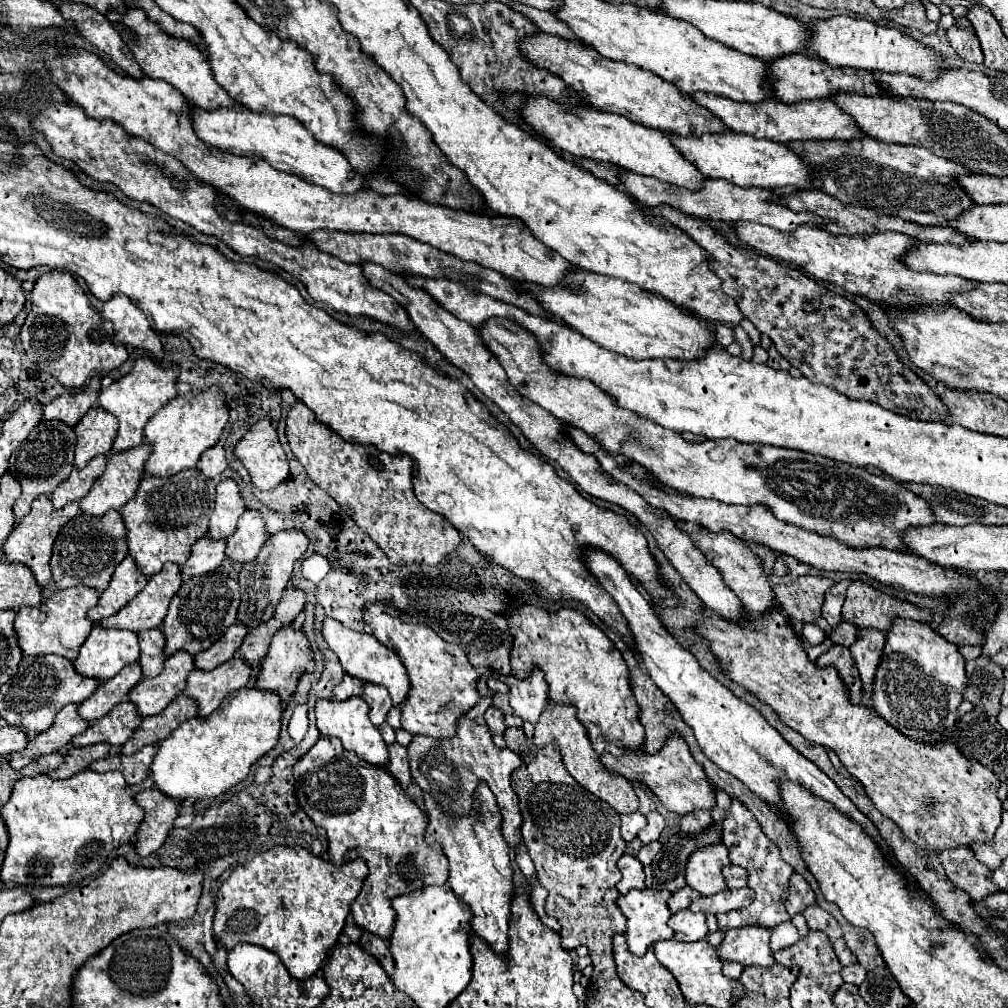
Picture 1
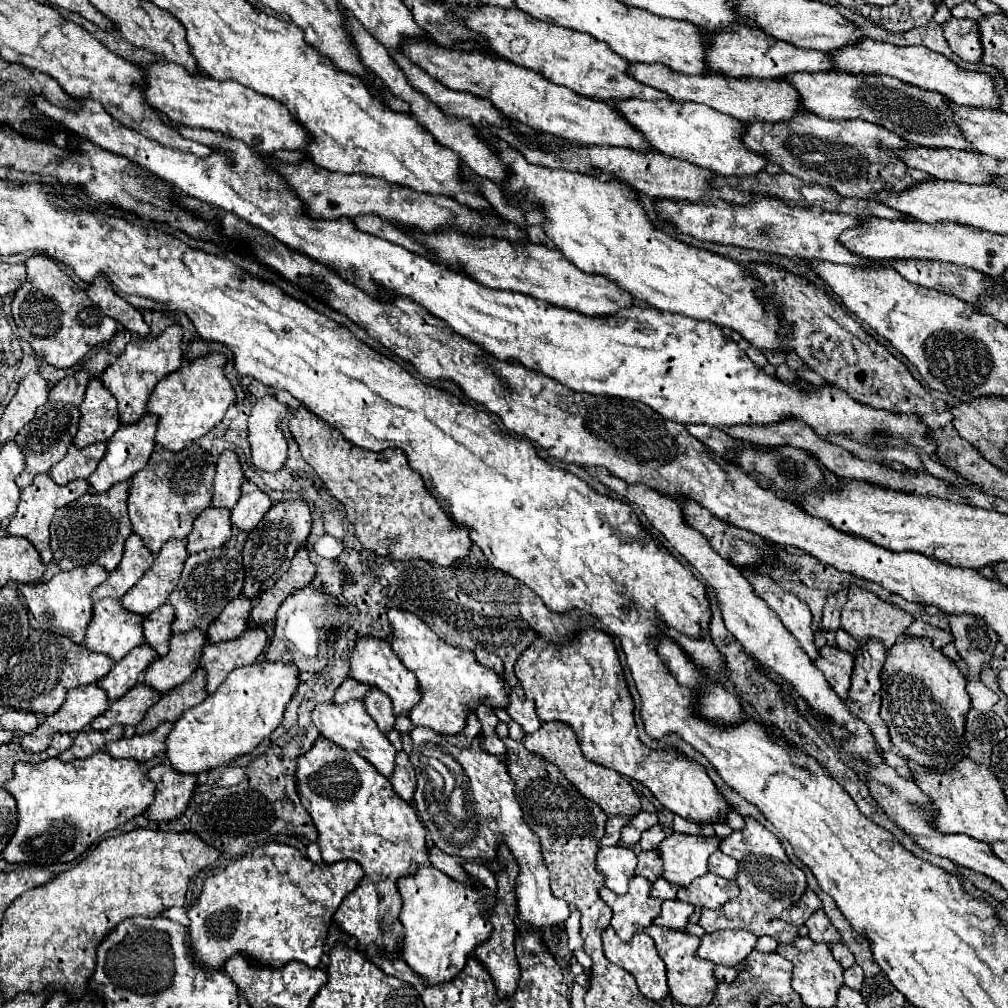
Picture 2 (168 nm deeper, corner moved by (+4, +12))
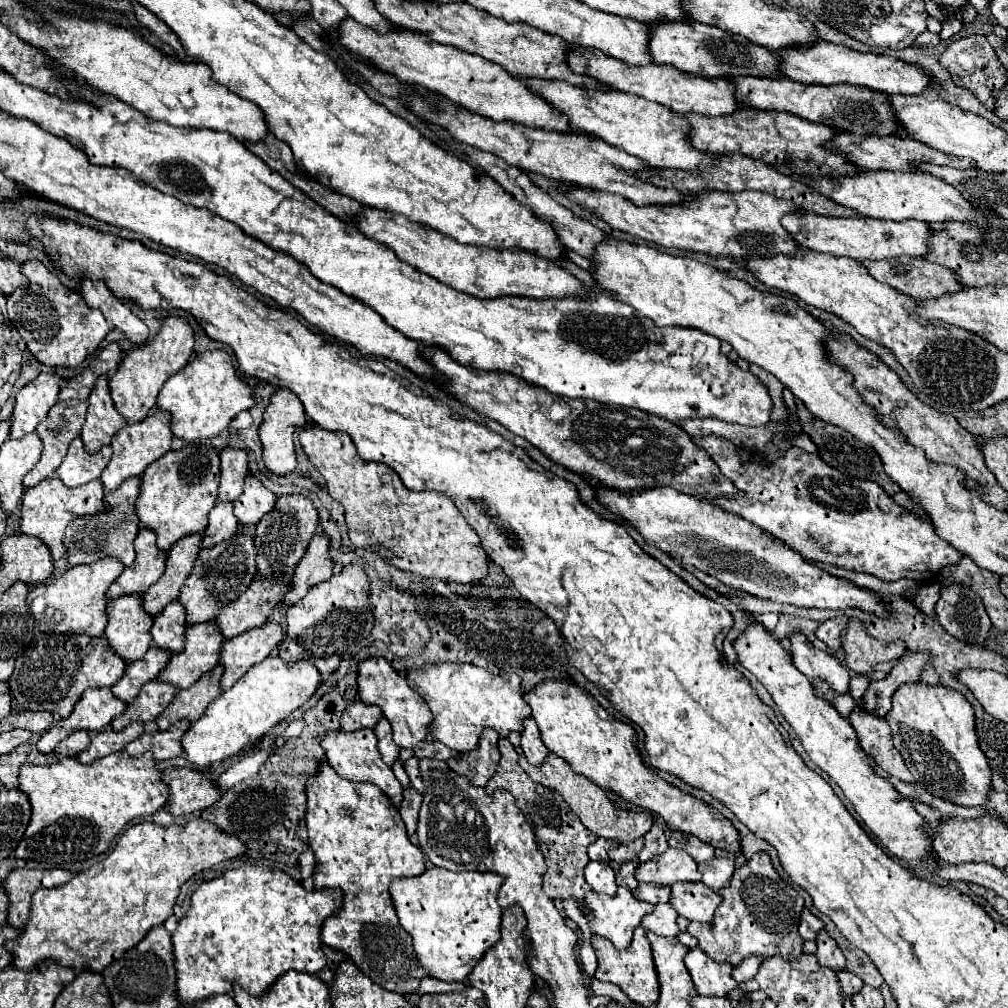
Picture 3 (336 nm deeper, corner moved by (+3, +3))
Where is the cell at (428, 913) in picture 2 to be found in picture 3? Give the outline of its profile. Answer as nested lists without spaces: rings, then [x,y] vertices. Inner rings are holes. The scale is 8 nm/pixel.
[[[428,868],[420,876],[392,882],[390,894],[400,926],[412,936],[416,958],[428,976],[442,982],[462,982],[500,940],[498,890],[502,882],[504,878],[494,872],[452,872],[444,868]]]

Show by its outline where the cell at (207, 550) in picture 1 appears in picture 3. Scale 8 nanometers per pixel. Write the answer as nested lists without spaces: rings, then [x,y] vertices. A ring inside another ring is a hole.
[[[218,502],[208,514],[208,526],[202,536],[202,548],[212,548],[238,532],[238,520],[232,514],[232,504]]]

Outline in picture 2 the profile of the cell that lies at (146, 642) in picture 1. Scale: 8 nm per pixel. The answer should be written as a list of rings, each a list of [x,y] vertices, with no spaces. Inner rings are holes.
[[[165,603],[165,605],[157,607],[153,613],[145,615],[145,619],[143,619],[145,639],[157,651],[157,655],[165,655],[169,651],[173,617],[175,617],[175,609],[169,603]]]

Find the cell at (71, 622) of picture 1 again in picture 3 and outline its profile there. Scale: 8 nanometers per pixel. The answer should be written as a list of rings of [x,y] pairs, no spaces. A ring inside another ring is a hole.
[[[112,558],[70,568],[58,580],[30,588],[26,596],[28,608],[46,632],[88,634],[92,638],[100,638],[106,628],[106,590],[120,576],[122,570],[124,566]]]

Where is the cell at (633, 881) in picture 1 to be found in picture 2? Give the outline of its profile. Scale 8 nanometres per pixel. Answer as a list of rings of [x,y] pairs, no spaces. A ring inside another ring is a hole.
[[[613,845],[613,847],[601,847],[597,851],[595,867],[605,877],[605,887],[611,891],[623,895],[627,893],[629,879],[635,875],[637,855],[629,847]]]

